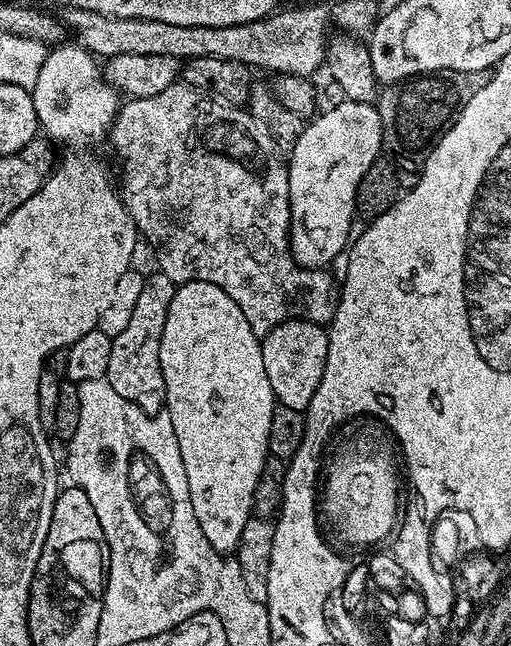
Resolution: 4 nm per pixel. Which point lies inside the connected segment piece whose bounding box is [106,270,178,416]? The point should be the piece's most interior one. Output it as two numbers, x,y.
135,371

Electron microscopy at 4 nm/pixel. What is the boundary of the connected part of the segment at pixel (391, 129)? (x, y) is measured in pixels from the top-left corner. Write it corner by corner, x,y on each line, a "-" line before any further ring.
430,72
421,74
415,79
399,80
396,84
383,85
374,104
381,116
383,155
391,160
401,173
419,173
430,158
434,146
438,146
446,130
454,126
456,116
466,106
466,102
470,102
470,98
474,98
474,94
482,90
482,86
486,86
488,78
488,72

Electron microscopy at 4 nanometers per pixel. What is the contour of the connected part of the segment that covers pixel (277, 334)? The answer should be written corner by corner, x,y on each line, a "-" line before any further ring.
290,318
264,336
260,348
266,376
274,390
277,403
283,408
307,411
326,366
326,356
329,353
327,329
309,320

